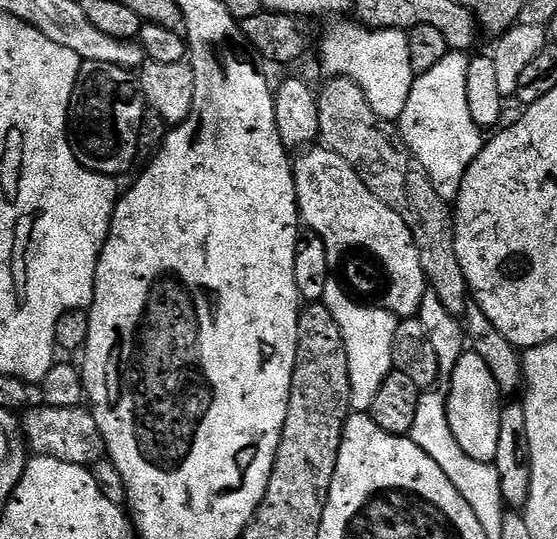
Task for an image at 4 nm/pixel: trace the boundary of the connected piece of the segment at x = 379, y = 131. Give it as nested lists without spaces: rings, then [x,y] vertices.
[[[333,77],[329,85],[319,90],[318,93],[318,127],[320,128],[319,140],[323,148],[334,151],[354,167],[354,171],[382,199],[382,203],[389,205],[398,215],[402,215],[402,223],[410,227],[410,235],[414,235],[414,243],[418,247],[418,259],[422,259],[422,271],[426,275],[430,291],[442,301],[442,305],[450,311],[450,315],[463,318],[467,314],[470,304],[470,294],[466,275],[462,275],[462,266],[458,264],[458,251],[454,251],[454,209],[449,202],[434,191],[434,183],[426,175],[426,171],[414,159],[414,155],[406,147],[399,128],[391,121],[384,121],[374,113],[374,108],[363,94],[358,83],[346,77]]]

